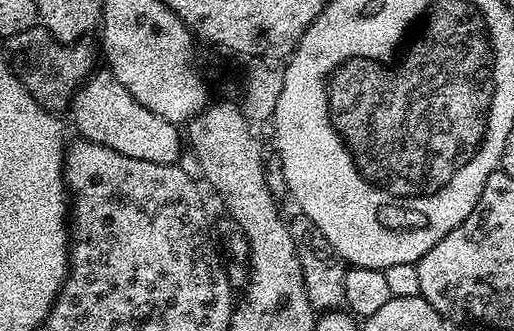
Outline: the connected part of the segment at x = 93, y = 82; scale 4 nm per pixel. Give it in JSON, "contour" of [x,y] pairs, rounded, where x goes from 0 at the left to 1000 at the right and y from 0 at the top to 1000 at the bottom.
{"contour":[[[214,215],[181,218],[179,230],[163,248],[140,296],[136,344],[140,366],[158,417],[181,426],[193,438],[214,444],[237,468],[253,468],[253,480],[284,480],[284,492],[307,492],[309,498],[339,498],[352,483],[350,426],[354,438],[354,402],[337,369],[300,347]]]}

